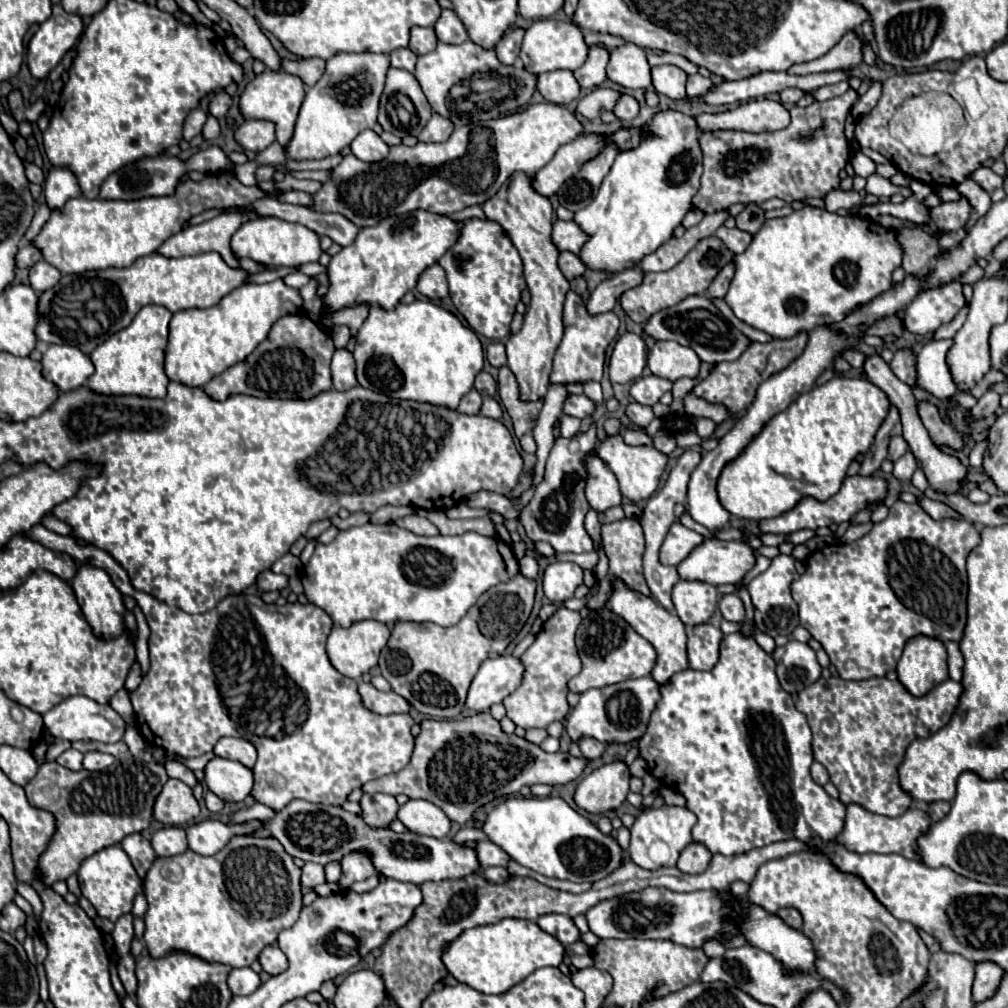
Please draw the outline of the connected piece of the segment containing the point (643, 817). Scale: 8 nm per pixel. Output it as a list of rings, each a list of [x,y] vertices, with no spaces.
[[[662,806],[662,808],[646,808],[638,814],[630,834],[630,858],[644,870],[658,870],[662,866],[676,866],[680,852],[692,842],[692,828],[696,824],[696,816],[686,808],[678,806]]]

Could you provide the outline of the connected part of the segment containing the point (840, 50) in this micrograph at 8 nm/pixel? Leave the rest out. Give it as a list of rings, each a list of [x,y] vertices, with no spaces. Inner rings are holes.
[[[856,32],[844,34],[844,38],[822,58],[794,64],[788,72],[792,74],[812,74],[812,72],[828,72],[828,70],[844,70],[850,66],[858,66],[862,62],[862,44],[864,36]]]

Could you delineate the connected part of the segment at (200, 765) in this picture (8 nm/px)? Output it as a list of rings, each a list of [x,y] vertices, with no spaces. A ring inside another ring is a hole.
[[[204,754],[204,756],[198,756],[198,758],[190,758],[190,760],[182,760],[190,770],[204,770],[206,764],[214,758],[214,754]]]

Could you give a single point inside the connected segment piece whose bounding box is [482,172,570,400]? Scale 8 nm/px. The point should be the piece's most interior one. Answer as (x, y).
(527, 218)

